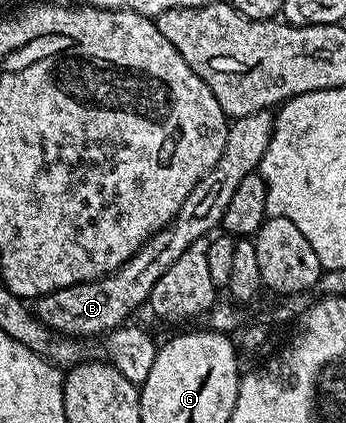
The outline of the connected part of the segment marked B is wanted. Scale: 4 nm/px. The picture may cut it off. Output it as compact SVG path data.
M265 109L234 118L227 127L225 151L221 151L221 159L217 159L197 187L189 191L185 203L181 203L177 215L164 229L156 231L119 269L94 281L82 281L49 291L38 298L33 305L35 316L52 334L76 339L95 337L98 333L106 335L130 322L134 318L131 316L150 302L153 283L157 283L157 279L161 279L161 275L165 275L165 271L169 271L169 267L173 267L173 263L177 263L177 259L181 259L181 255L185 255L197 239L214 234L222 226L225 207L229 207L233 191L237 191L245 175L258 170L274 130L274 116Z

